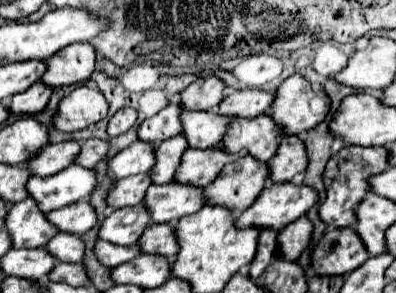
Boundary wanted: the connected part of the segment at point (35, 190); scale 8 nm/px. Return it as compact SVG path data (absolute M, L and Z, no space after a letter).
M76 164L46 178L32 176L26 182L30 198L34 198L42 212L52 212L72 202L86 200L94 184L96 184L94 172Z

